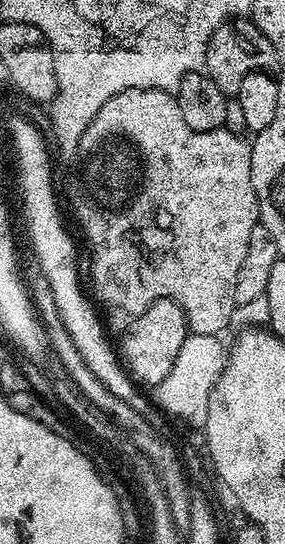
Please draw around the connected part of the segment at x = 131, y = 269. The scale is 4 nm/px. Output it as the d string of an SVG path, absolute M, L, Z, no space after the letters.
M124 90L103 108L99 108L97 115L91 120L91 124L97 124L91 128L91 138L101 142L105 150L111 154L111 160L105 160L105 166L101 168L103 174L89 174L89 202L81 206L81 214L76 217L79 226L85 229L85 238L89 241L89 250L93 253L93 272L91 282L99 282L99 286L107 288L91 288L98 303L105 306L118 306L121 312L129 315L132 310L145 310L153 302L160 298L169 298L185 313L185 321L188 329L194 334L220 335L221 330L231 326L235 309L235 280L239 280L239 268L243 268L243 256L247 256L247 248L251 244L251 228L259 224L257 212L257 197L251 180L251 152L252 145L240 134L233 134L227 129L212 130L211 132L195 132L187 128L187 120L183 120L183 112L179 110L176 97L167 90Z

